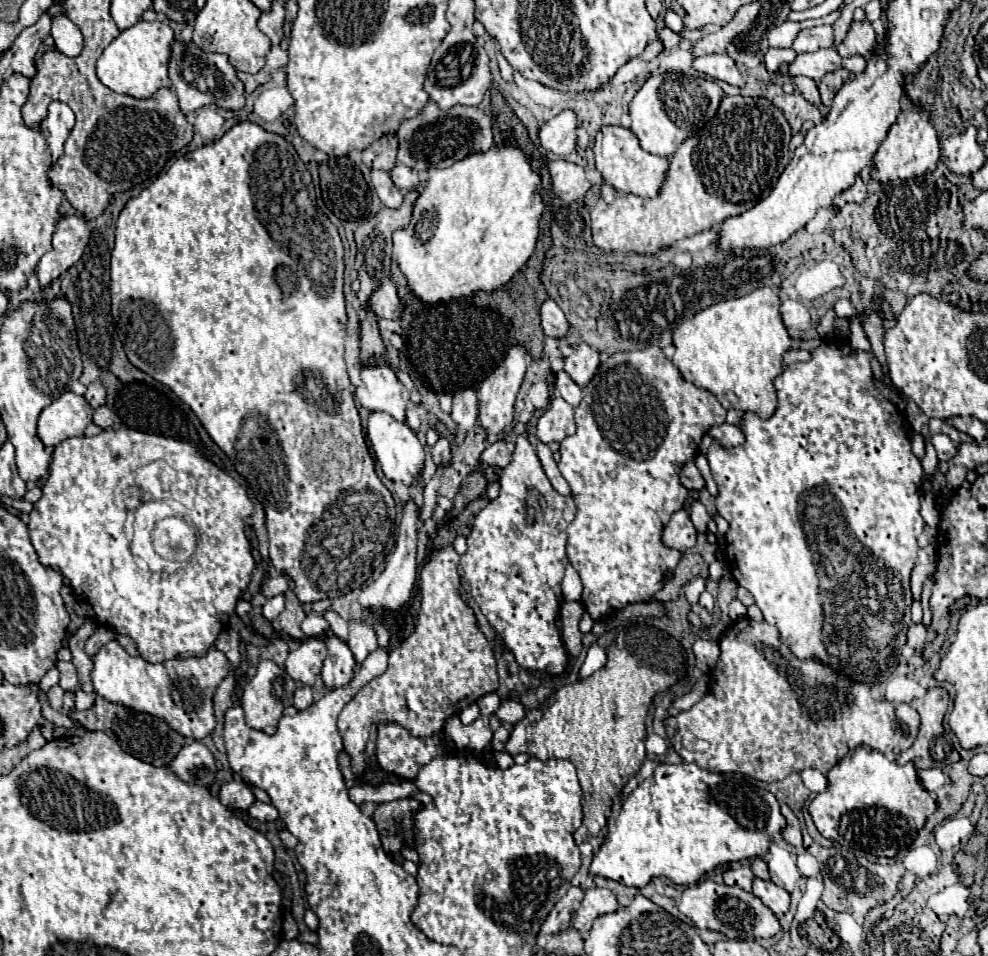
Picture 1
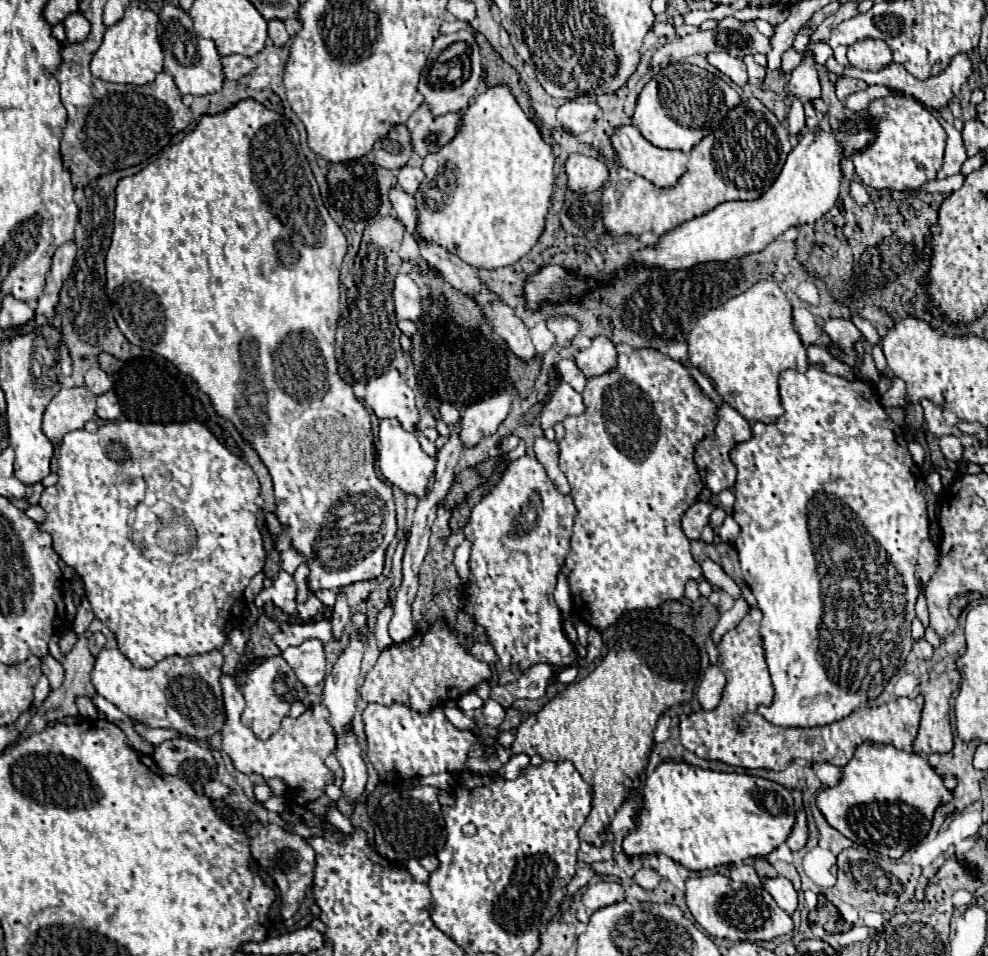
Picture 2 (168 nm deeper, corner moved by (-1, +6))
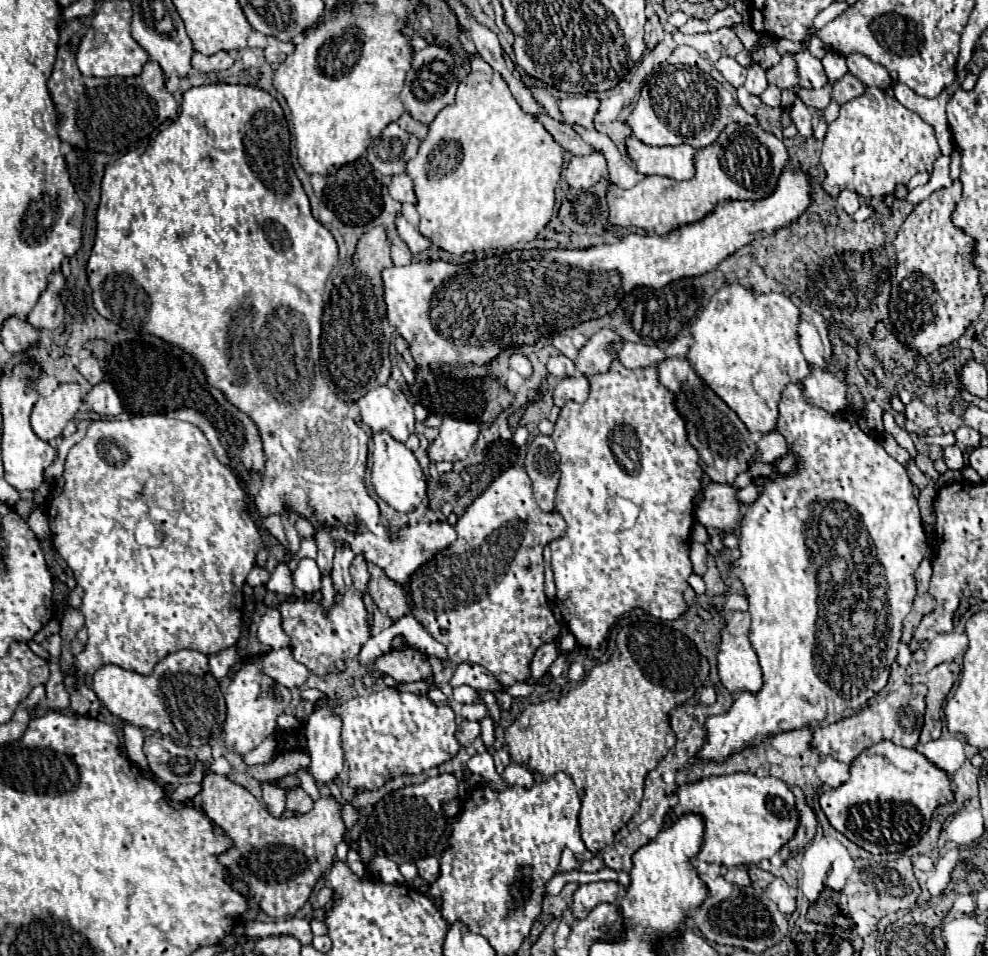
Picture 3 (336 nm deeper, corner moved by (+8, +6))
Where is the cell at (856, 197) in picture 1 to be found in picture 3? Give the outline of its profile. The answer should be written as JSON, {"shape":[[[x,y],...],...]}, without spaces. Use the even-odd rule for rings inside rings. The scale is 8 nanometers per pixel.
{"shape":[[[844,190],[840,196],[838,196],[838,200],[836,200],[848,214],[852,214],[852,212],[856,212],[858,208],[860,208],[860,198],[858,198],[858,194],[854,194],[854,192],[850,192],[850,190]]]}

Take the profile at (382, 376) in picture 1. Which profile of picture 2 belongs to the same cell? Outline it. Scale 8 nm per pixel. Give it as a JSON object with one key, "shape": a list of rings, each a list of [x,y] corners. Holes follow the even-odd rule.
{"shape":[[[395,368],[369,380],[365,390],[367,394],[363,402],[375,412],[377,418],[397,418],[405,430],[415,430],[419,422],[415,394],[405,380],[401,380]]]}

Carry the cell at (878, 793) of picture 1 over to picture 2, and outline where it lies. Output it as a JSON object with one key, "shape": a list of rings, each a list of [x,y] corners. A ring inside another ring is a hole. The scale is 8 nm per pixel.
{"shape":[[[863,742],[855,750],[849,764],[843,768],[839,784],[819,792],[817,808],[821,810],[821,814],[825,816],[829,826],[839,830],[851,842],[865,846],[869,850],[875,850],[879,854],[885,854],[891,860],[897,860],[909,848],[913,848],[915,844],[919,844],[925,838],[925,834],[931,828],[931,818],[933,818],[935,808],[939,804],[949,802],[951,798],[953,798],[951,792],[943,786],[941,776],[935,774],[935,770],[929,766],[925,756],[909,754],[909,752],[897,750],[897,748],[887,746],[887,744]]]}

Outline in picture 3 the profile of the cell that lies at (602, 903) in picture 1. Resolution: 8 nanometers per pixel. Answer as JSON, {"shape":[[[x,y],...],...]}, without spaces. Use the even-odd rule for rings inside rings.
{"shape":[[[590,882],[590,884],[582,884],[574,892],[572,914],[576,918],[586,918],[588,912],[592,908],[596,908],[598,904],[602,904],[602,902],[616,904],[616,898],[618,898],[618,882]]]}

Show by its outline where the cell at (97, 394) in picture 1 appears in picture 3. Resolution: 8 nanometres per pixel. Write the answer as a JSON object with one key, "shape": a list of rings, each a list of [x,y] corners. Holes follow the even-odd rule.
{"shape":[[[94,356],[80,360],[78,370],[80,370],[80,374],[82,374],[92,386],[104,380],[104,372],[102,372],[102,368],[100,368],[100,362],[98,362]]]}

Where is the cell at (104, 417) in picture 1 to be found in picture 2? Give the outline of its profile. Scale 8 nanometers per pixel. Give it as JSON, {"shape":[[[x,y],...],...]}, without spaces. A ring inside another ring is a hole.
{"shape":[[[113,390],[97,396],[97,416],[101,420],[117,420],[121,416],[121,406]]]}

